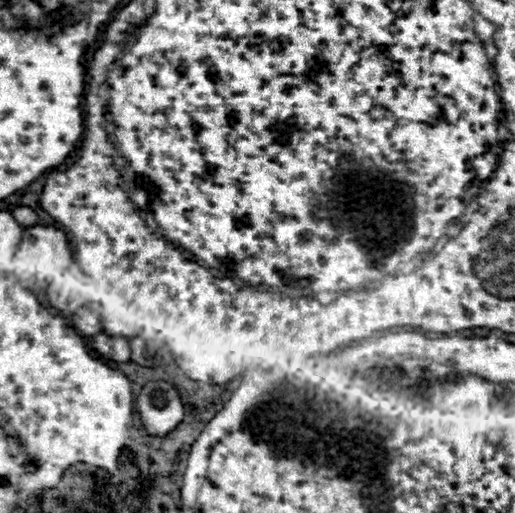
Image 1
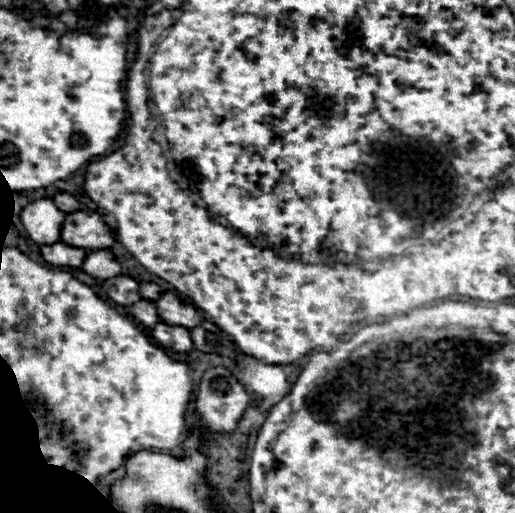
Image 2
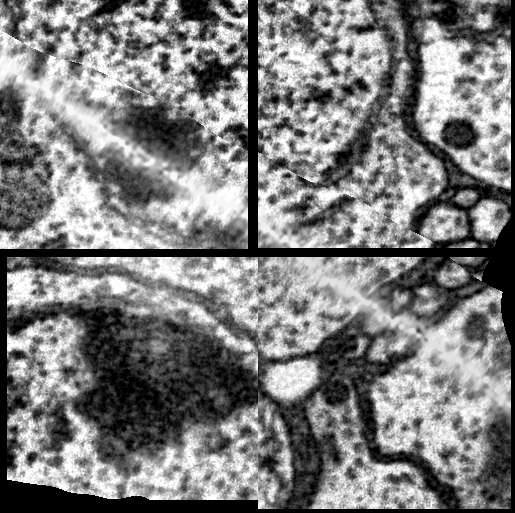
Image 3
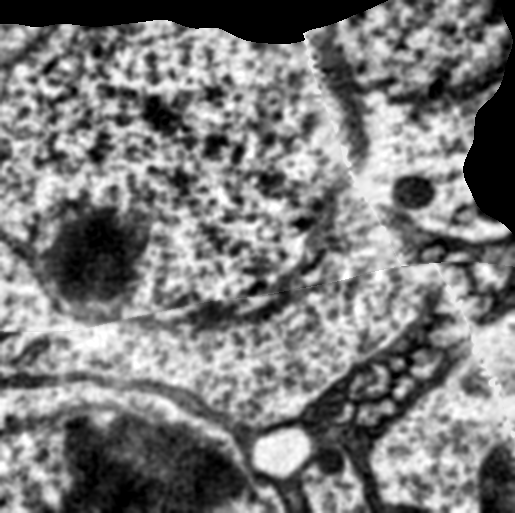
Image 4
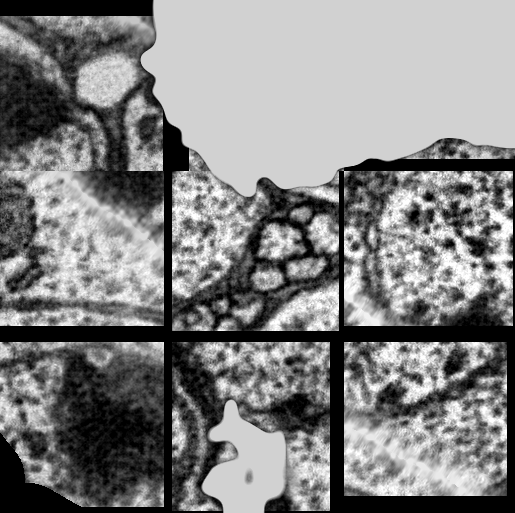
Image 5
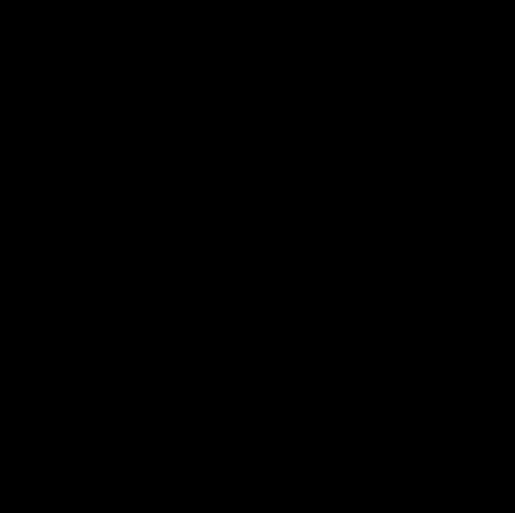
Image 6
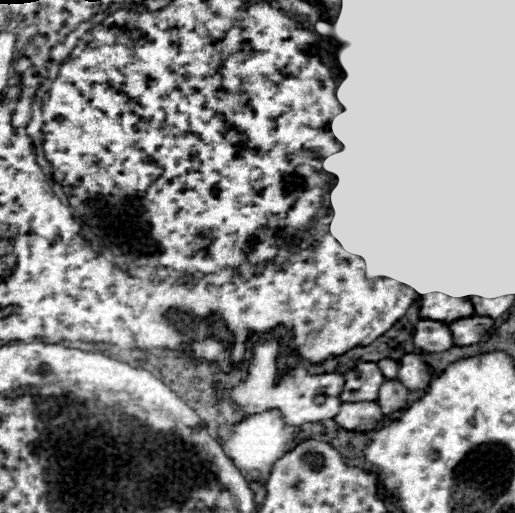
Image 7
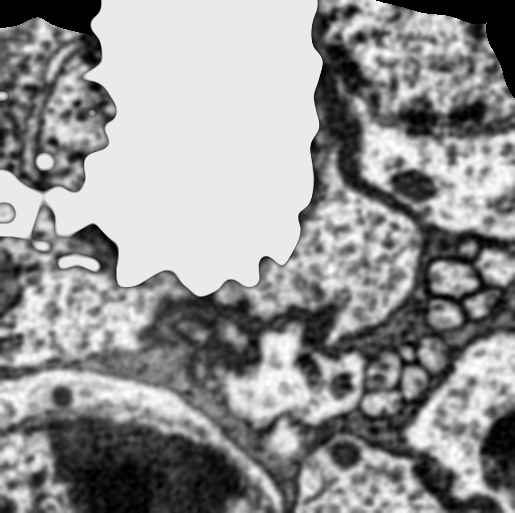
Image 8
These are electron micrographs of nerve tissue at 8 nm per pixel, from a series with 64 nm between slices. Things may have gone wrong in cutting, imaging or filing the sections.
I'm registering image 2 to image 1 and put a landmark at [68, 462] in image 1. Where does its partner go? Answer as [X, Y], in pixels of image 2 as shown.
[134, 452]

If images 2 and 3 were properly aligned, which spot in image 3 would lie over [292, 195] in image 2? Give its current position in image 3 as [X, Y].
[268, 184]

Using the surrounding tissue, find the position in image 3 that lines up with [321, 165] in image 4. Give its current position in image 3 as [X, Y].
[359, 74]

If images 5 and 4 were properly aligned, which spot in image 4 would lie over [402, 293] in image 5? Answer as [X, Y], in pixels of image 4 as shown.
[21, 203]

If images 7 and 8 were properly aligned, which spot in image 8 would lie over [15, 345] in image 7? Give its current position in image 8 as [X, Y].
[32, 376]

